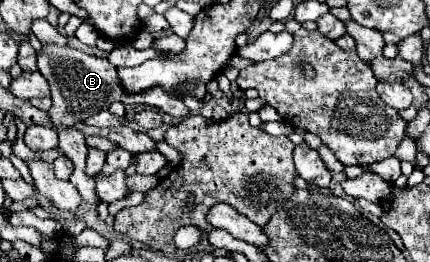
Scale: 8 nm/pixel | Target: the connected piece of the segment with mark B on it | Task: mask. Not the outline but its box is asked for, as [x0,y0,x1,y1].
[37,43,189,203]

